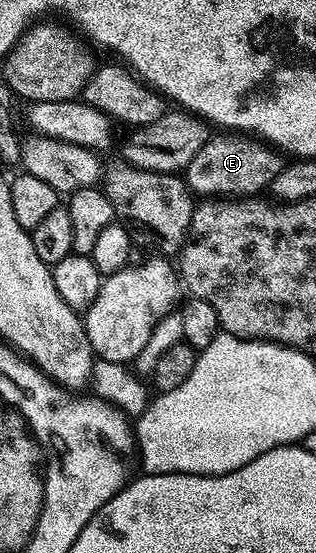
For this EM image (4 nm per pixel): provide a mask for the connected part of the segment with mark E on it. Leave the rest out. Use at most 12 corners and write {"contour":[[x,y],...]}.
{"contour":[[214,135],[184,170],[202,199],[269,190],[283,158],[244,135]]}

